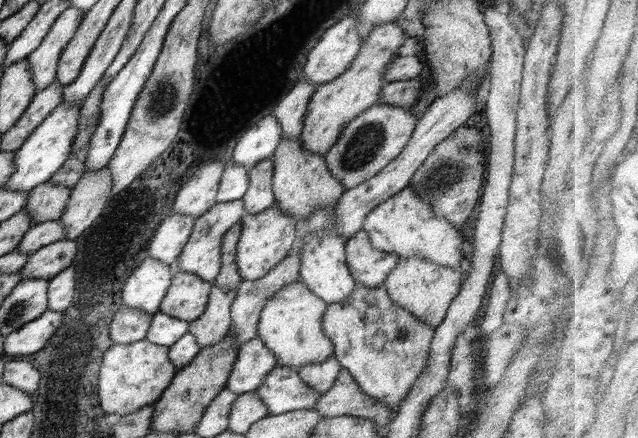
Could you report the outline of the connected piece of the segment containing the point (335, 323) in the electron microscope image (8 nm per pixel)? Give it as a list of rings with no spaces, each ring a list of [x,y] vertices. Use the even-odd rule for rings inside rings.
[[[356,285],[349,297],[342,302],[328,304],[322,317],[323,333],[334,345],[334,358],[359,385],[360,389],[371,398],[385,403],[394,412],[401,401],[409,395],[411,386],[419,379],[427,366],[428,353],[435,333],[435,328],[424,324],[404,307],[397,305],[383,286],[369,287]]]

